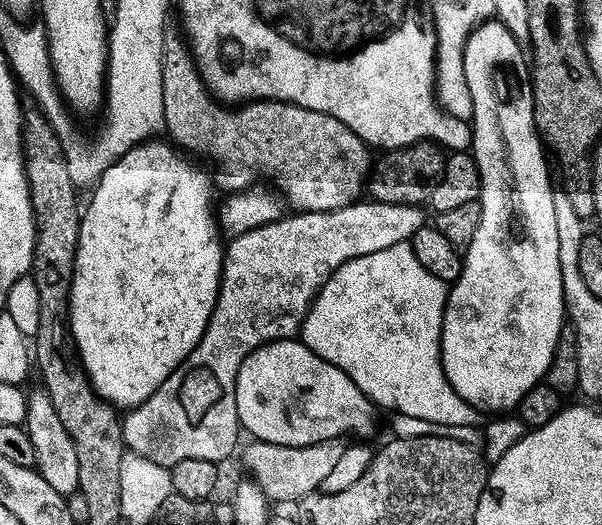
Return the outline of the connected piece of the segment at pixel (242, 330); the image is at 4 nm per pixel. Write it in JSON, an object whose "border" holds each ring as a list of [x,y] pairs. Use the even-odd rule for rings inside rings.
{"border":[[[358,201],[330,211],[299,211],[282,214],[280,219],[259,225],[239,237],[229,239],[221,260],[221,284],[215,309],[203,337],[182,363],[143,401],[124,416],[121,438],[130,452],[149,458],[163,467],[173,467],[183,457],[203,457],[220,464],[237,443],[237,374],[241,363],[265,343],[292,339],[321,292],[326,281],[344,263],[387,249],[396,243],[412,240],[415,229],[426,226],[425,207],[416,203],[378,203]]]}

